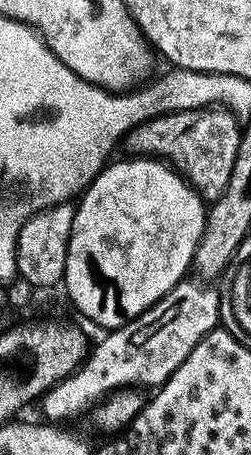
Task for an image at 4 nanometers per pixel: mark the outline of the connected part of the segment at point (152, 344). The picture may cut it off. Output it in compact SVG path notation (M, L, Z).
M184 279L165 294L157 304L145 310L134 321L120 329L102 334L99 342L90 346L82 365L52 386L41 398L48 422L65 423L70 417L90 410L105 397L120 389L151 385L158 387L188 358L189 351L205 334L218 326L223 299L213 287L203 289L196 280Z

